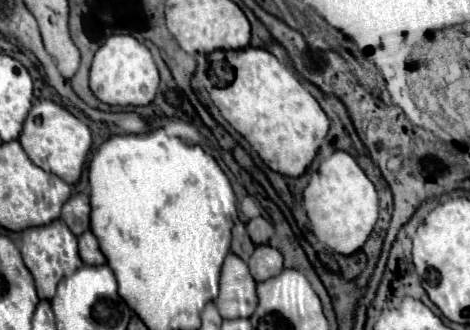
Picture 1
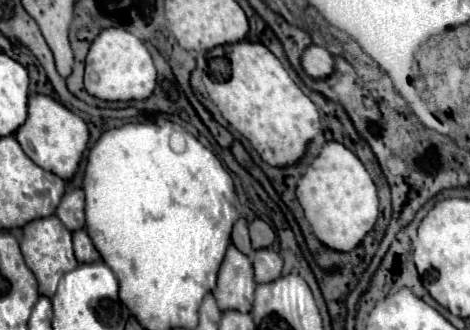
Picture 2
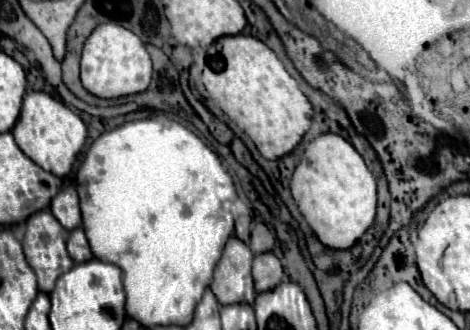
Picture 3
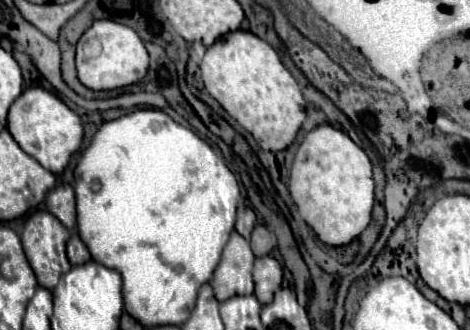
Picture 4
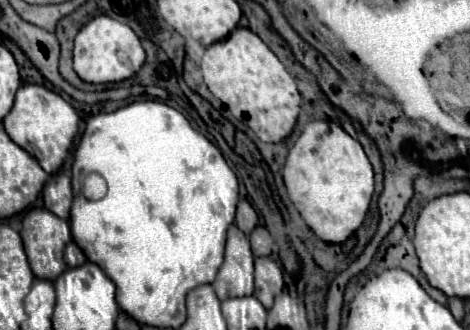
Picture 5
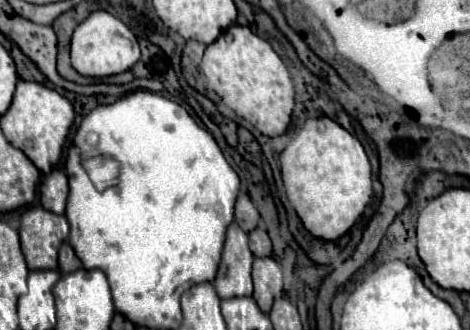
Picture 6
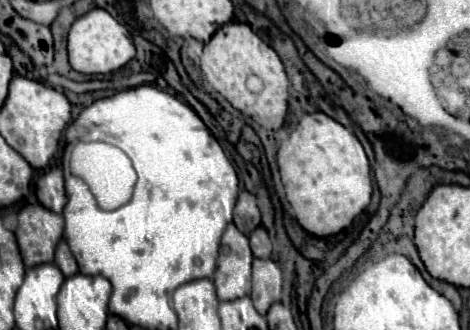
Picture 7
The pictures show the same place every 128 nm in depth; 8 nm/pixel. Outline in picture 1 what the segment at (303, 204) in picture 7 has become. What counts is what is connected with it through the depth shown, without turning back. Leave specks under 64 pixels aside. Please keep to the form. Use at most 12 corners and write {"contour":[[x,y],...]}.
{"contour":[[338,150],[304,190],[316,238],[350,256],[378,220],[378,194]]}

